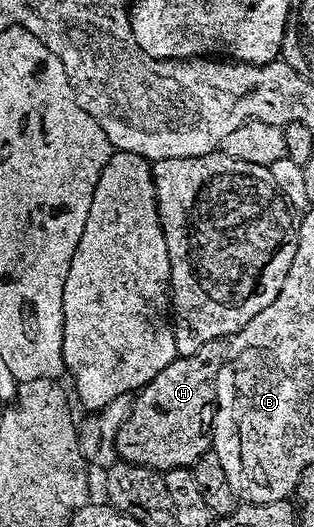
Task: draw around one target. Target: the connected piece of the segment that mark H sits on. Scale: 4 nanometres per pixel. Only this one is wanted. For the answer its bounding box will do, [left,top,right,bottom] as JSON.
[115,337,224,469]

